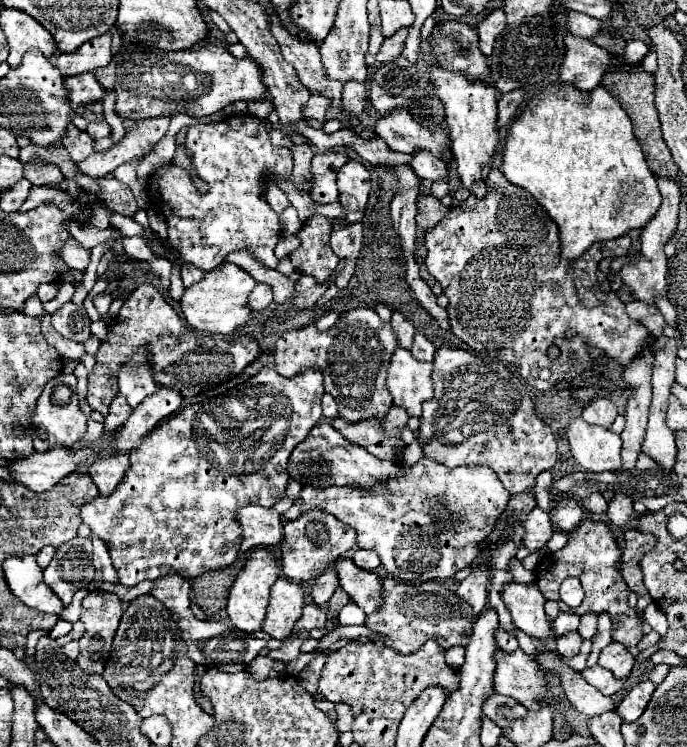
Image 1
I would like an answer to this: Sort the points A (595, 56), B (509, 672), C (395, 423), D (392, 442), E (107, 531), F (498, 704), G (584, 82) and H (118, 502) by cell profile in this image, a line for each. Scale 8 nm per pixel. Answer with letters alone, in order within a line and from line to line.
A G
B
C D
E H
F

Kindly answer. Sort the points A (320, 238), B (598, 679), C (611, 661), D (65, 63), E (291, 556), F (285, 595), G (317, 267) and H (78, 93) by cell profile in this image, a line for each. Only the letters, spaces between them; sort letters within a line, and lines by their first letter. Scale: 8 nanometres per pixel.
A G
B
C
D
E
F
H

